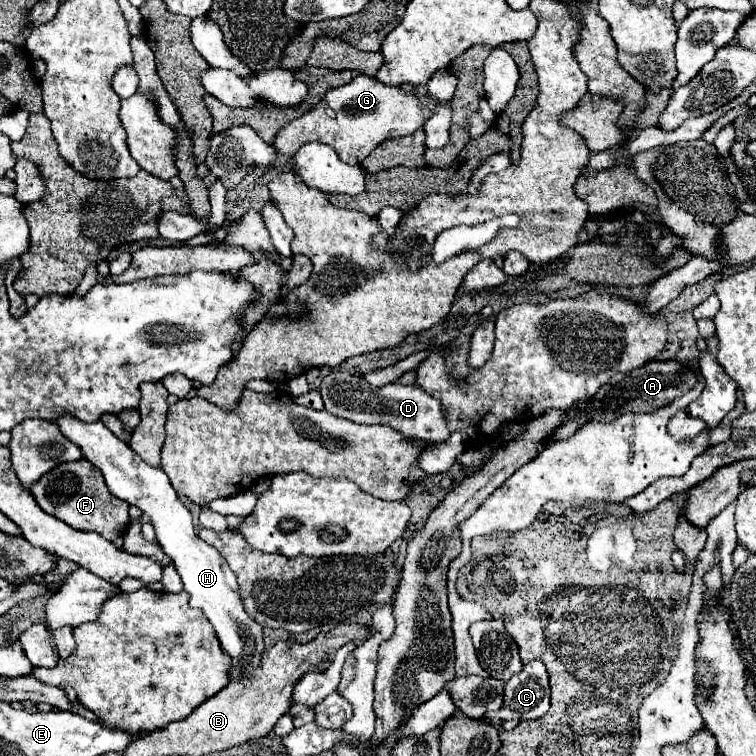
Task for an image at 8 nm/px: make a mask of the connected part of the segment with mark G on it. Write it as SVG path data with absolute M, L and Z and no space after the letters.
M358 75L350 83L330 89L318 105L284 125L276 133L272 145L280 155L292 157L304 143L320 141L330 145L344 163L360 165L362 159L382 141L404 137L424 127L426 109L434 109L434 105L438 103L432 97L424 97L420 103L418 97L406 97L400 87L388 87L374 77Z

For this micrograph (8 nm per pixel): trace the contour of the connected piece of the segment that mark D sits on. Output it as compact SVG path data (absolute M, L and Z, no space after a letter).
M334 371L322 379L320 395L328 413L342 419L350 419L354 423L384 423L392 429L400 429L400 433L406 433L408 437L418 437L430 443L442 443L450 437L448 421L440 399L428 395L420 387L406 387L400 383L374 387L360 375Z

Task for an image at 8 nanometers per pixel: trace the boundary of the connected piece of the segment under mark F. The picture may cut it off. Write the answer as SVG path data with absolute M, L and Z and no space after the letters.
M84 457L72 463L62 463L54 467L50 473L46 473L46 477L42 477L34 485L32 495L46 513L54 515L56 519L68 523L74 529L96 531L108 541L116 541L118 537L124 537L128 531L126 527L130 523L130 515L128 515L130 505L114 497L106 489L102 473L94 465L90 465L90 461L86 461Z

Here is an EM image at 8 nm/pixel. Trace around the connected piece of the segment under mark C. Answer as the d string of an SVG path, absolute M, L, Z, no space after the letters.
M530 661L520 673L512 675L504 687L502 707L498 711L486 711L484 721L508 721L508 719L538 719L550 709L550 685L548 673L542 661Z

